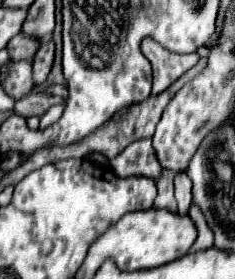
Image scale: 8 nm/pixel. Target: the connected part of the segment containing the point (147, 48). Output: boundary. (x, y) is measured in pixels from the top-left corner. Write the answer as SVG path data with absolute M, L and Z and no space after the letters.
M145 37L141 41L141 53L153 65L153 93L165 91L185 71L189 71L199 59L197 53L171 53L167 49L163 49L151 37Z

